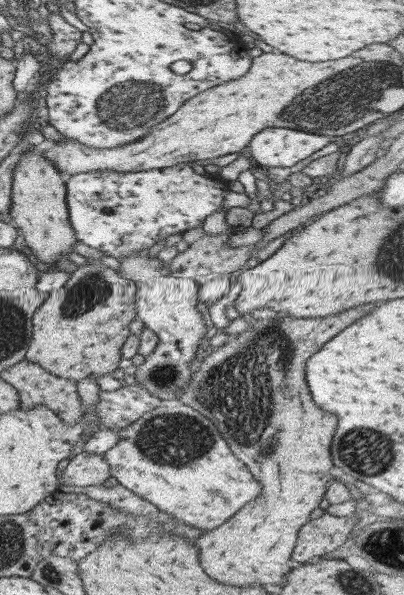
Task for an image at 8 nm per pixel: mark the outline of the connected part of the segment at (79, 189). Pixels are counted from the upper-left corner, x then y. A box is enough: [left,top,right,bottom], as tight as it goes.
[65,163,227,258]

